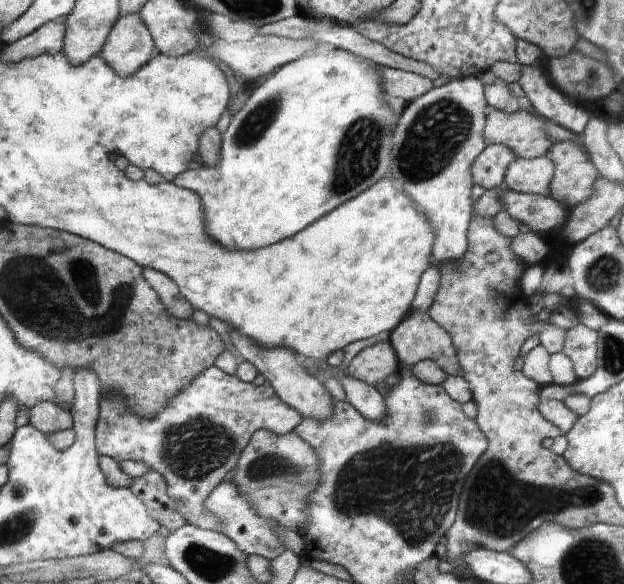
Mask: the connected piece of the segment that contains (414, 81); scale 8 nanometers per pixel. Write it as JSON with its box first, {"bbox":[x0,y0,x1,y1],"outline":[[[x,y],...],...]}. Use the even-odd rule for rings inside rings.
{"bbox":[376,65,434,103],"outline":[[[376,65],[384,79],[384,91],[392,97],[401,97],[408,103],[422,97],[434,88],[433,83],[419,74],[383,68]]]}

